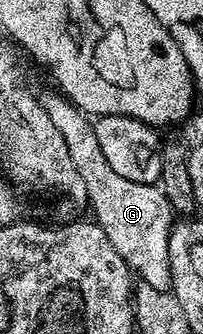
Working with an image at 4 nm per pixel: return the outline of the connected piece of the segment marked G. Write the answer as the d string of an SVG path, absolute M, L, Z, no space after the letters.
M52 92L42 94L41 105L67 143L71 161L84 181L86 200L93 207L94 220L103 227L107 239L111 239L111 247L119 251L130 270L136 271L136 274L138 271L144 284L168 290L173 283L169 262L169 232L173 230L175 214L169 206L167 195L160 184L131 183L131 179L111 171L111 163L103 156L92 120L64 94Z

